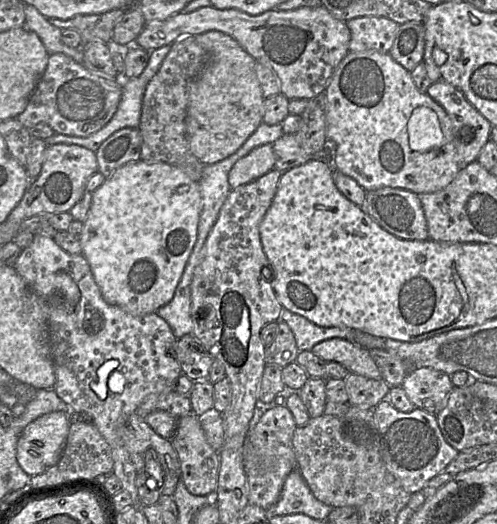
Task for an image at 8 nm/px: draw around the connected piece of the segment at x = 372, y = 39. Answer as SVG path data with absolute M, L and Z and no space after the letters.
M375 16L358 17L346 23L351 33L351 52L376 50L389 53L400 26L389 18Z

